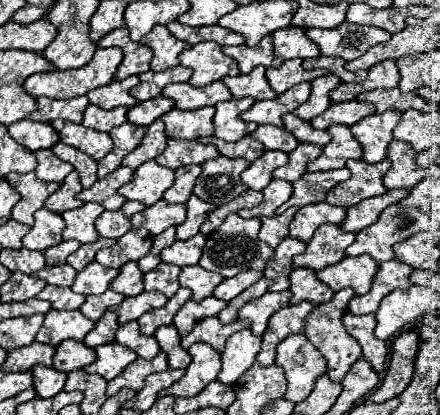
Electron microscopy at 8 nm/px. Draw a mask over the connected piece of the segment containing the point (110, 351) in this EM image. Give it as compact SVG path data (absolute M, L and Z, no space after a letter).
M110 342L110 344L96 348L96 356L98 356L96 362L92 362L88 368L84 368L84 372L98 374L106 380L116 378L130 362L134 362L138 358L134 350L130 350L118 342Z

